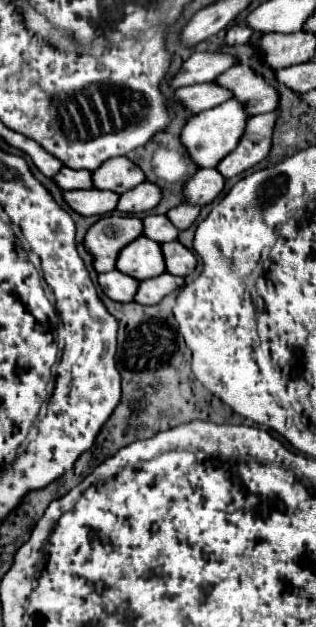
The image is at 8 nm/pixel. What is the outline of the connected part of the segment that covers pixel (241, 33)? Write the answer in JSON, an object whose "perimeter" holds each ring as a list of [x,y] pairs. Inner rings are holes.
{"perimeter":[[[235,24],[231,30],[227,30],[225,34],[225,44],[227,46],[235,46],[235,44],[247,44],[249,38],[251,38],[251,30],[247,30],[247,26],[241,26],[241,24]]]}

